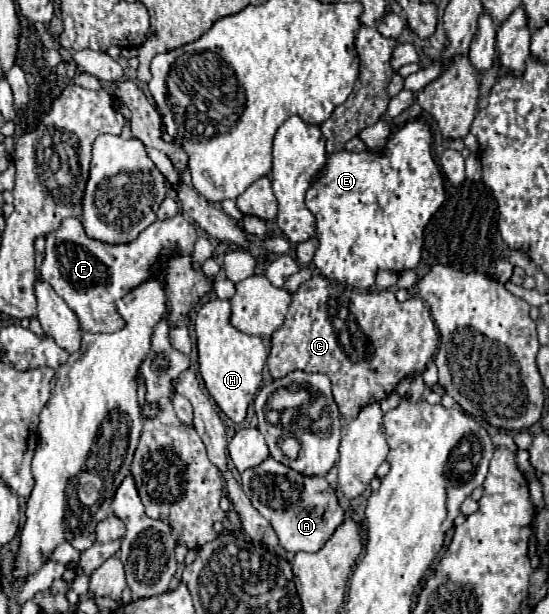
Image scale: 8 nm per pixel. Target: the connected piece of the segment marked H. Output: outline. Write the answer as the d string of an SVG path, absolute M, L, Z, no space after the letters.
M210 299L208 303L204 303L196 315L194 329L200 375L208 393L214 397L222 413L226 413L234 423L242 423L246 417L246 409L254 401L262 383L268 349L260 337L246 335L230 323L230 303L224 299Z

